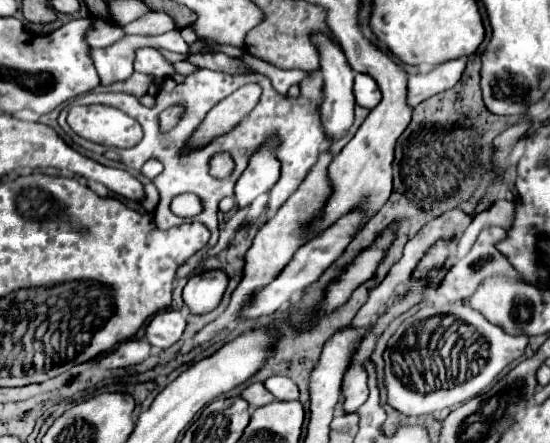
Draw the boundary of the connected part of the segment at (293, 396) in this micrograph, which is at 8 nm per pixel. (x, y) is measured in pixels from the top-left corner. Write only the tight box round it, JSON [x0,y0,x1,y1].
[263,376,299,400]

